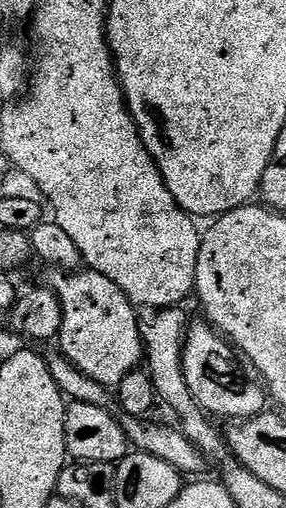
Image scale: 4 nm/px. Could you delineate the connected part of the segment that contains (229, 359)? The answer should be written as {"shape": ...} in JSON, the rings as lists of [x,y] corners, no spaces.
{"shape":[[[193,321],[188,327],[183,354],[184,378],[194,400],[207,415],[232,418],[228,420],[243,420],[265,413],[267,406],[264,405],[270,402],[265,387],[259,381],[247,382],[240,378],[241,359],[232,343],[215,326],[199,321]]]}

